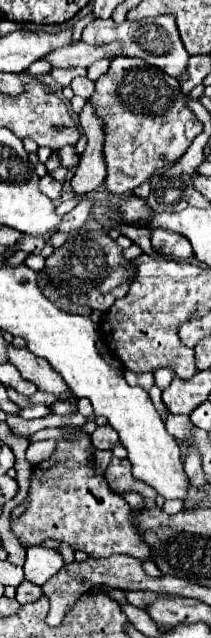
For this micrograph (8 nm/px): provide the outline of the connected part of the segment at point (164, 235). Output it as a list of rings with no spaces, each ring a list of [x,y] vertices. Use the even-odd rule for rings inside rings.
[[[155,229],[151,235],[153,249],[161,255],[173,257],[173,259],[191,259],[193,251],[189,249],[189,239],[181,233],[169,233],[167,229]]]

